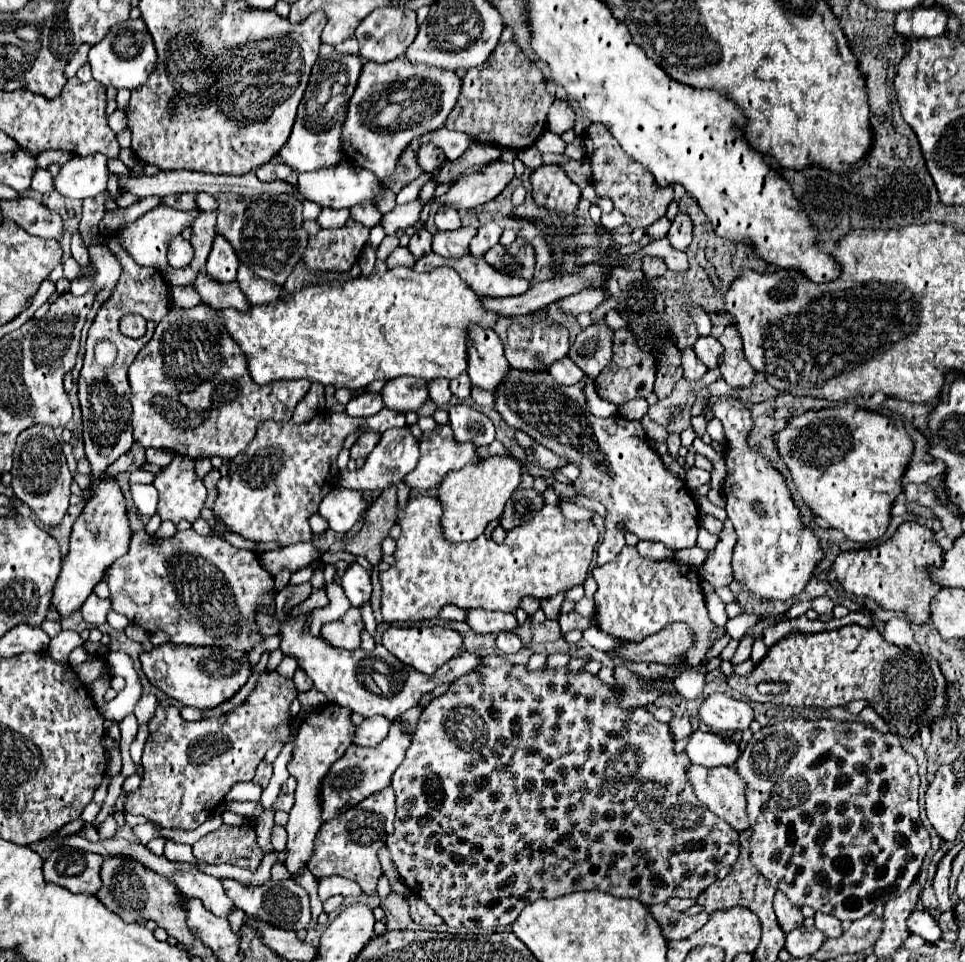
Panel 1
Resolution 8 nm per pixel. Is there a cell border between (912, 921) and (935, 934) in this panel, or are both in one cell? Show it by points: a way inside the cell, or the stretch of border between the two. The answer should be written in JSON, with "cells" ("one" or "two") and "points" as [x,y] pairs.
{"cells":"one","points":[[922,927]]}

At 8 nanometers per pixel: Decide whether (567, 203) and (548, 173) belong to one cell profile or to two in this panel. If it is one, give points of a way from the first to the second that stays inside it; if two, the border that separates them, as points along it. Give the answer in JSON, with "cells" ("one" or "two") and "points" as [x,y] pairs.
{"cells":"one","points":[[567,192]]}

